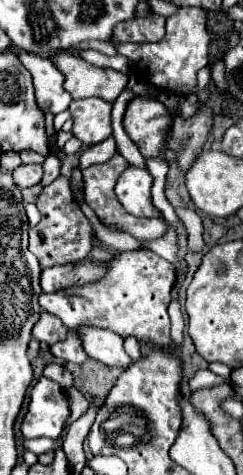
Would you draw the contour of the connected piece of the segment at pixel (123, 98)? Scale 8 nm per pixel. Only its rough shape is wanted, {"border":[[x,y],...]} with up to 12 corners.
{"border":[[127,88],[113,102],[113,138],[117,150],[137,168],[145,158],[123,130],[125,106],[135,98]]}

